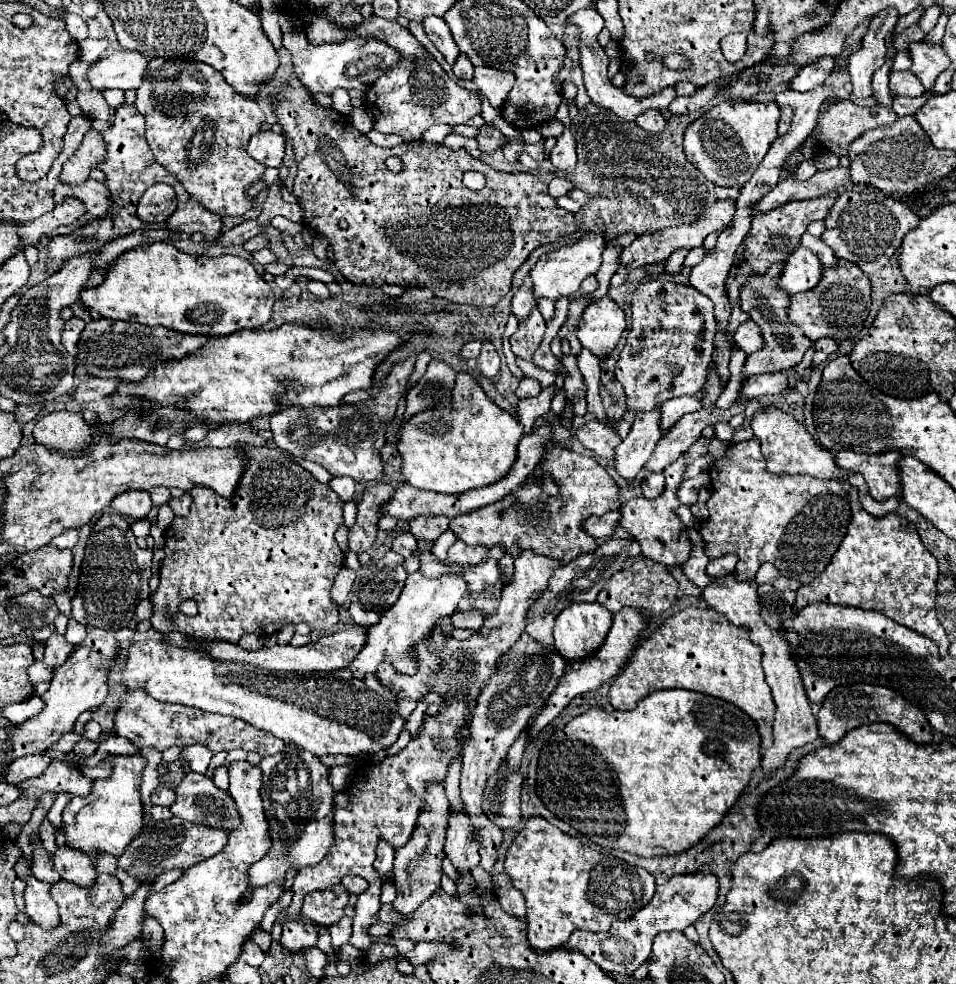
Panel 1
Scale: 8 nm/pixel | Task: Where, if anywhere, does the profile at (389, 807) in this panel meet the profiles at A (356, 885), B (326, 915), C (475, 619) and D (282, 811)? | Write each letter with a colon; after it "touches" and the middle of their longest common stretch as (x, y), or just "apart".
A: touches (361, 877)
B: touches (317, 890)
C: touches (482, 624)
D: touches (332, 836)

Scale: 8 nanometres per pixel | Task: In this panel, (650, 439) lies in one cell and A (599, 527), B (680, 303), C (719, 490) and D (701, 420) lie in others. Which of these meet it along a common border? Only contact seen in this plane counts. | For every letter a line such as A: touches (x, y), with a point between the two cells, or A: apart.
A: apart
B: touches (646, 410)
C: apart
D: touches (652, 451)

